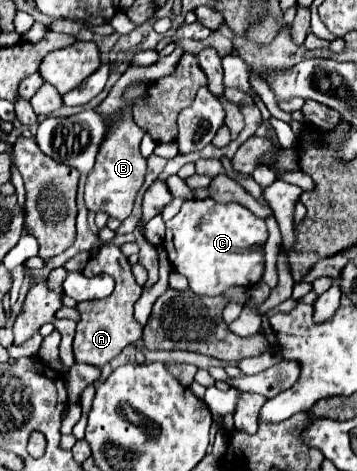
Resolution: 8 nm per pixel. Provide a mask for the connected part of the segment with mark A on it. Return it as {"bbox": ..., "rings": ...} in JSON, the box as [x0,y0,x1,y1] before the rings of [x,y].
{"bbox":[74,243,142,367],"rings":[[[104,243],[100,247],[100,253],[96,257],[92,257],[82,271],[86,277],[97,274],[97,272],[112,275],[116,281],[116,287],[114,287],[114,293],[106,299],[84,301],[84,303],[76,305],[76,309],[80,311],[80,321],[78,321],[76,337],[74,337],[74,357],[76,357],[76,363],[104,367],[116,355],[120,355],[126,345],[136,343],[142,337],[142,325],[134,319],[134,313],[132,313],[134,303],[138,301],[142,289],[140,289],[140,285],[136,285],[136,279],[130,271],[130,265],[128,265],[128,261],[122,255],[118,245]]]}

